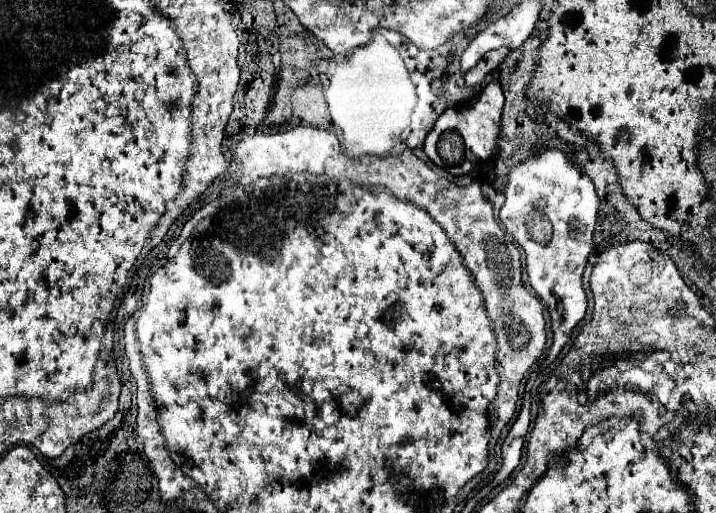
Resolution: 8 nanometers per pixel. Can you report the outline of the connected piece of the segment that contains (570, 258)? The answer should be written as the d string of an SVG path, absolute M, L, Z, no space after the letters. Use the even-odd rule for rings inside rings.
M547 148L537 156L511 166L507 170L505 184L505 204L501 206L499 218L505 230L519 242L519 246L527 254L527 274L533 290L547 304L551 314L551 330L553 344L549 348L548 359L554 362L561 348L571 336L571 330L583 320L587 308L587 296L581 286L583 268L587 264L587 256L594 249L593 230L597 224L599 196L591 178L579 172L567 156L557 148ZM531 210L541 210L551 220L551 240L541 246L533 242L525 228L525 218Z

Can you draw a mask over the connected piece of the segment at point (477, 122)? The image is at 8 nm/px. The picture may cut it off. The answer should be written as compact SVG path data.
M495 80L495 82L487 84L473 100L469 100L465 104L449 106L437 118L437 124L433 126L433 130L425 138L425 144L423 144L425 154L441 168L441 160L437 160L437 136L441 136L441 132L445 132L445 128L453 128L453 132L457 132L461 136L461 148L465 148L465 160L461 160L461 166L457 164L457 168L453 168L453 176L461 176L461 174L471 172L471 168L475 166L475 162L491 158L491 154L493 154L493 150L497 146L501 110L503 110L503 90L501 90L499 82Z

